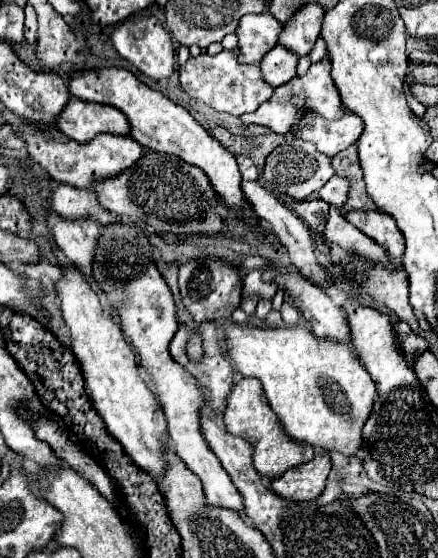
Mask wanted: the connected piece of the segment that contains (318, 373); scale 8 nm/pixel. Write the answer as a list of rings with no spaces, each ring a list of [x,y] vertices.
[[[228,324],[224,334],[224,350],[236,370],[262,382],[264,394],[288,436],[328,452],[336,450],[346,456],[360,452],[362,426],[372,412],[376,388],[348,346],[340,346],[332,338],[316,338],[300,326],[260,328],[254,324]]]

